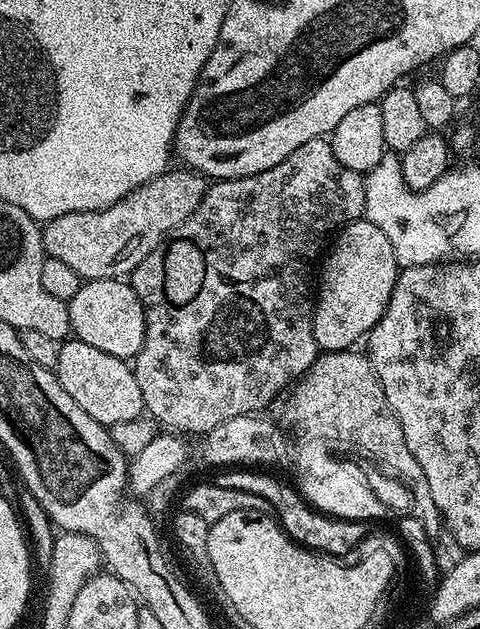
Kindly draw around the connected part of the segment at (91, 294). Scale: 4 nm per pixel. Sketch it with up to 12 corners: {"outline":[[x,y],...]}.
{"outline":[[124,279],[86,280],[67,303],[76,339],[126,362],[145,308]]}

